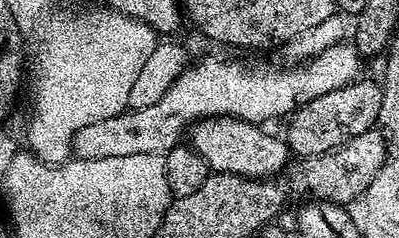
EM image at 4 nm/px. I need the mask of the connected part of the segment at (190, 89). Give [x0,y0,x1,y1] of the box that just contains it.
[72,41,362,159]

